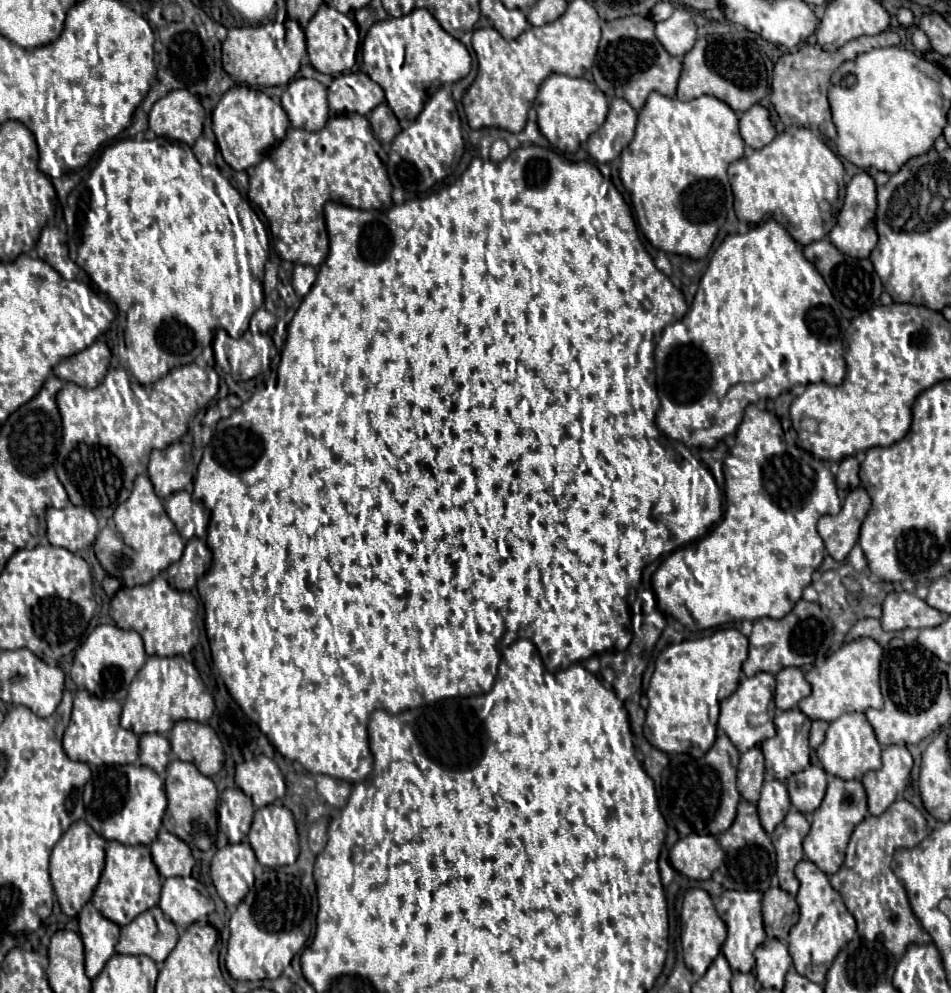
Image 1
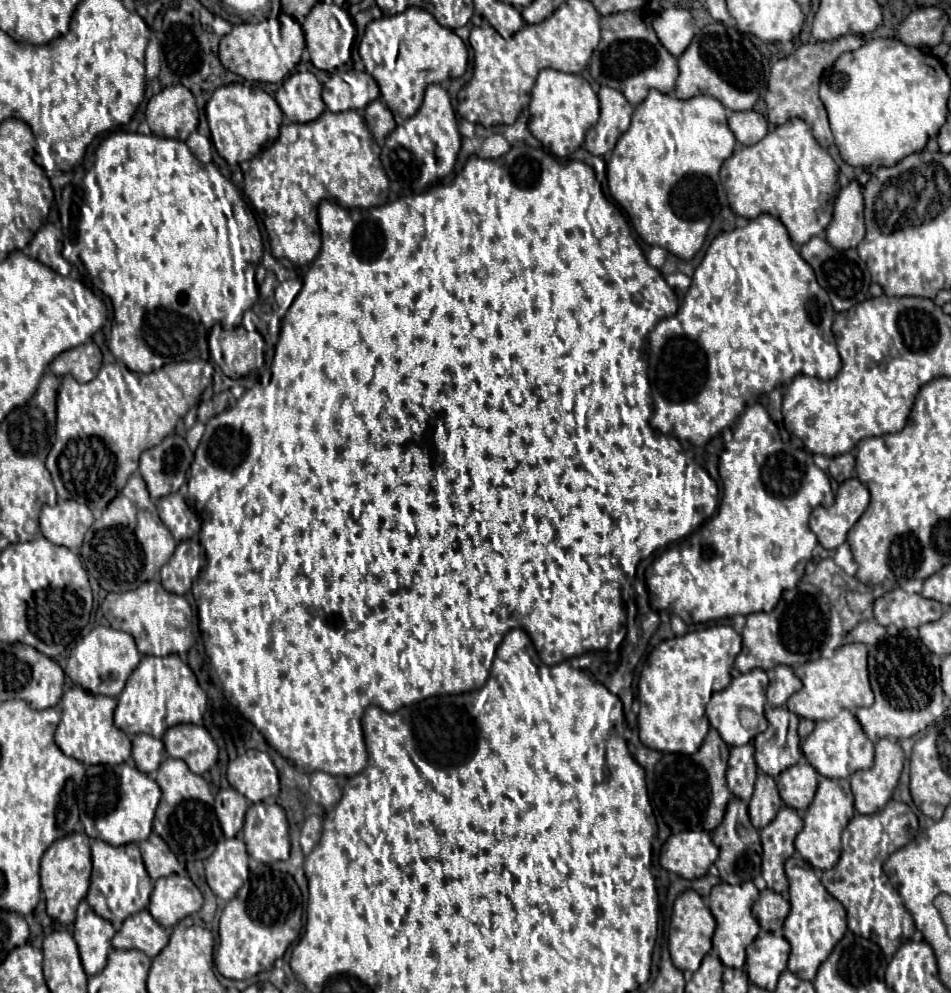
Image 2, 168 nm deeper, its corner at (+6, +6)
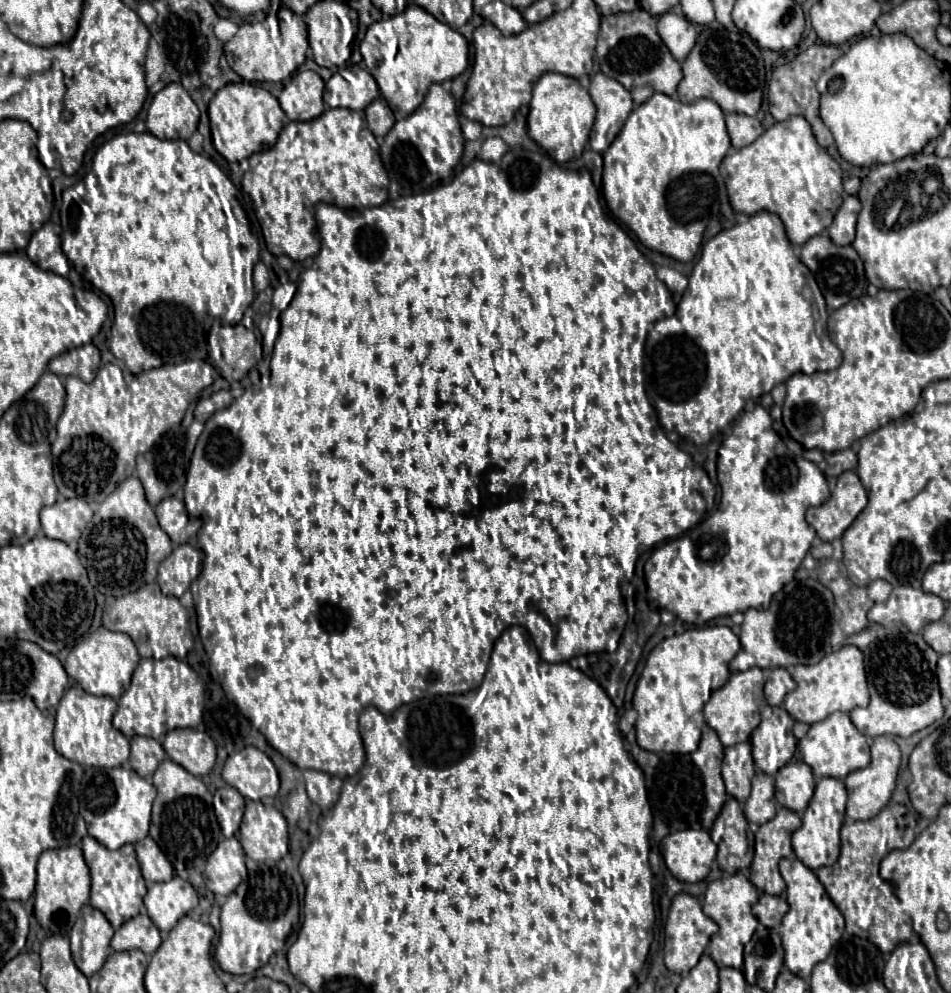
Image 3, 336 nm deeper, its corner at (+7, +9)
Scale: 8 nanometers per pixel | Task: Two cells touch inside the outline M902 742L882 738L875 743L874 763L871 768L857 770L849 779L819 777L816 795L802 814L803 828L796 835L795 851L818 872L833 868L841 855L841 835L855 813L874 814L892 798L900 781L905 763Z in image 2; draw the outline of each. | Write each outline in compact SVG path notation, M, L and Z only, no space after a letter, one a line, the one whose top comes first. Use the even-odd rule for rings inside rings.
M882 738L875 743L874 763L871 768L857 770L849 777L850 787L854 795L855 811L860 814L874 814L892 798L892 794L900 781L905 763L905 751L902 742Z
M819 777L816 795L802 814L803 828L796 835L795 851L818 872L833 868L841 855L841 835L855 816L854 795L849 779Z

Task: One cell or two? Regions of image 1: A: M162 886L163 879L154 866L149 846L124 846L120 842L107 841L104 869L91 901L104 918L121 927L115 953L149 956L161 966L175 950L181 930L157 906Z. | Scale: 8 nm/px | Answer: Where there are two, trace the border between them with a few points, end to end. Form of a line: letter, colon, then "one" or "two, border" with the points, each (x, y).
A: two, border (156, 905), (146, 909), (121, 927)

